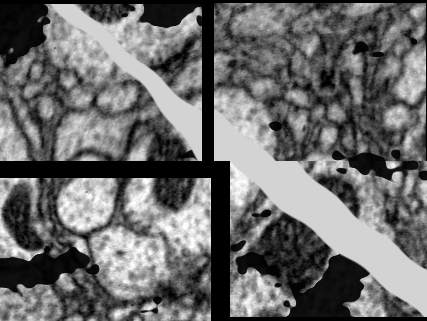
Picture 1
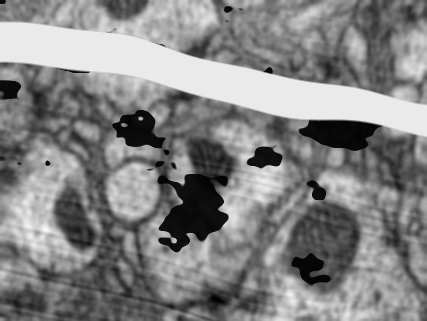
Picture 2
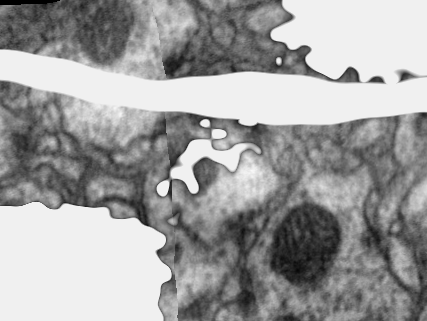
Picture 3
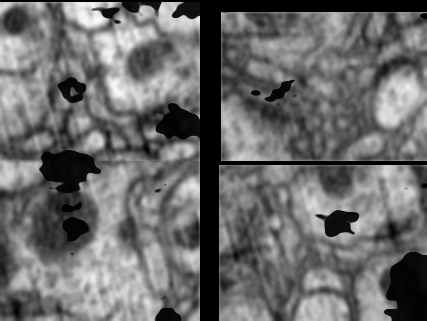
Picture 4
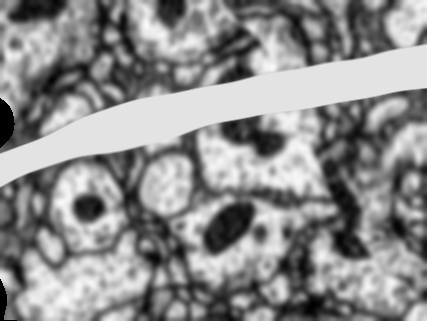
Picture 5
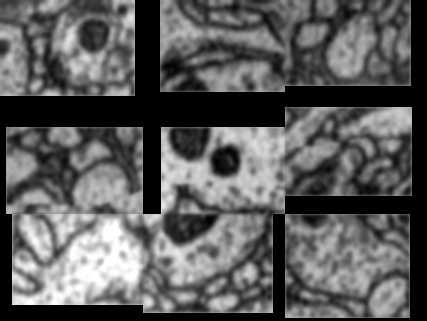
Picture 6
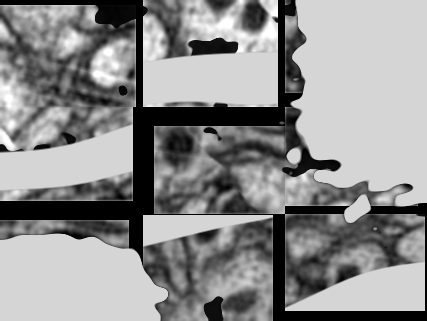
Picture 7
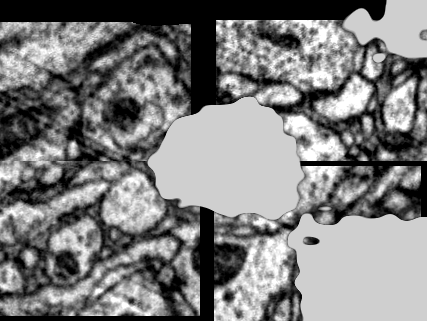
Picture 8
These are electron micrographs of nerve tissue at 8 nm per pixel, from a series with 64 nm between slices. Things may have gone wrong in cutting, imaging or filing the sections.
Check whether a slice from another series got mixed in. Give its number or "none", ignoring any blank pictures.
none

